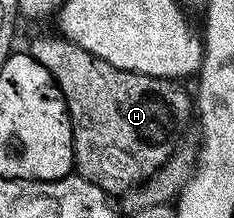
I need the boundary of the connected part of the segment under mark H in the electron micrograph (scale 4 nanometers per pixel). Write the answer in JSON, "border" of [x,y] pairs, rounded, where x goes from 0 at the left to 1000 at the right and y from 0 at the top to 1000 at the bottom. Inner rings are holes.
{"border":[[[252,161],[145,174],[128,239],[150,280],[214,326],[274,440],[308,569],[316,775],[338,807],[436,858],[453,890],[526,894],[671,794],[735,725],[774,661],[769,624],[803,550],[829,537],[829,463],[769,394],[782,385],[709,353],[645,353],[509,317],[453,289],[453,271],[419,271],[419,252],[385,252],[385,234],[350,234],[350,216]]]}

